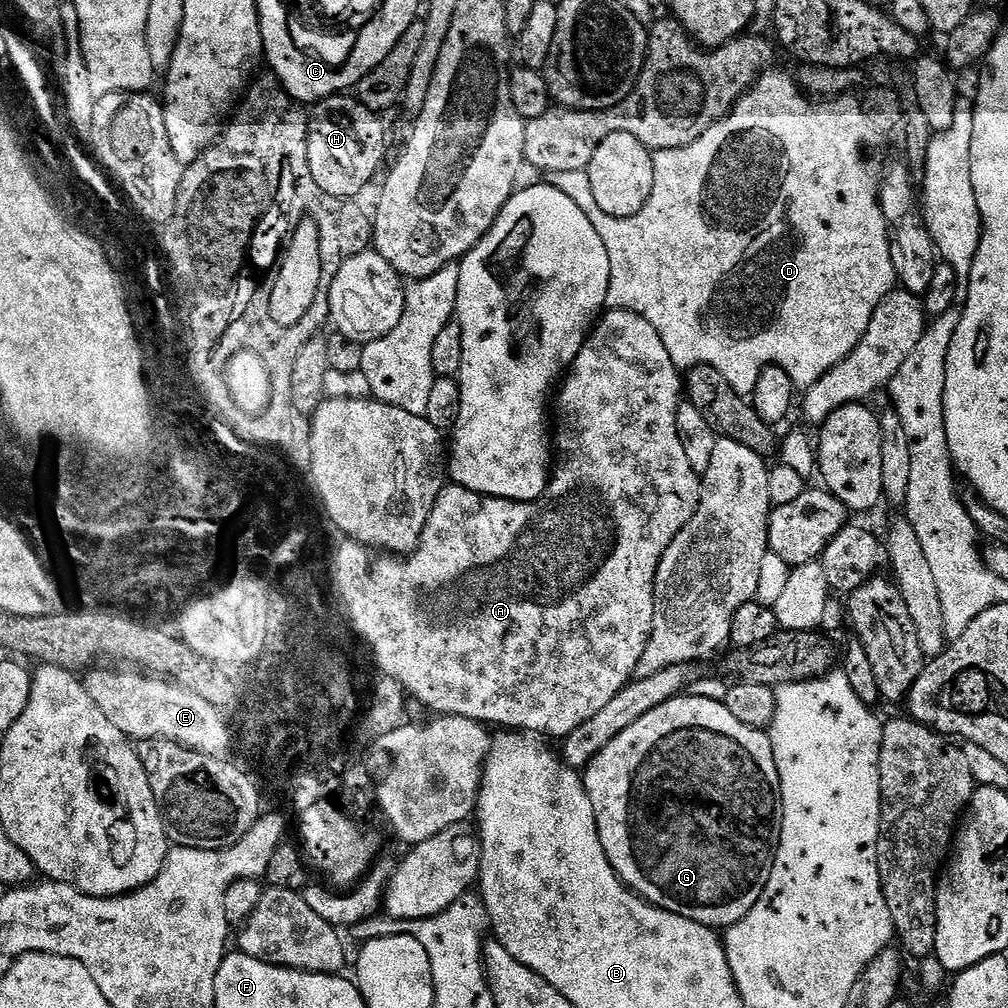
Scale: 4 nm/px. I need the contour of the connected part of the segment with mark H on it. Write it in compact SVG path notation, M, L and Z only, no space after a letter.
M337 94L321 100L311 109L308 126L309 164L313 182L326 196L356 198L384 164L388 136L377 113L352 94Z

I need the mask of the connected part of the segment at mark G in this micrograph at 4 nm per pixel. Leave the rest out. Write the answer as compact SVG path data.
M681 694L650 710L650 714L638 718L634 726L626 726L626 730L622 730L609 746L588 763L582 779L591 806L594 807L599 838L602 839L609 862L620 875L620 879L649 903L665 908L668 912L677 912L682 918L696 920L707 928L727 930L746 918L758 898L762 898L780 845L780 779L774 762L772 738L767 731L738 722L738 718L734 718L734 714L730 714L730 710L726 710L723 703L706 697Z

